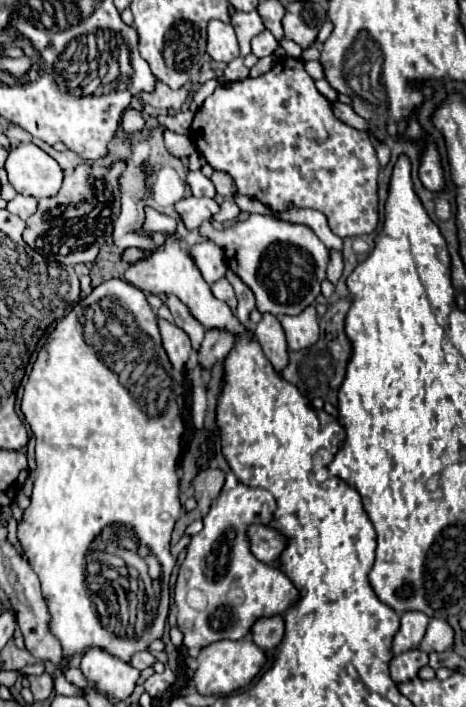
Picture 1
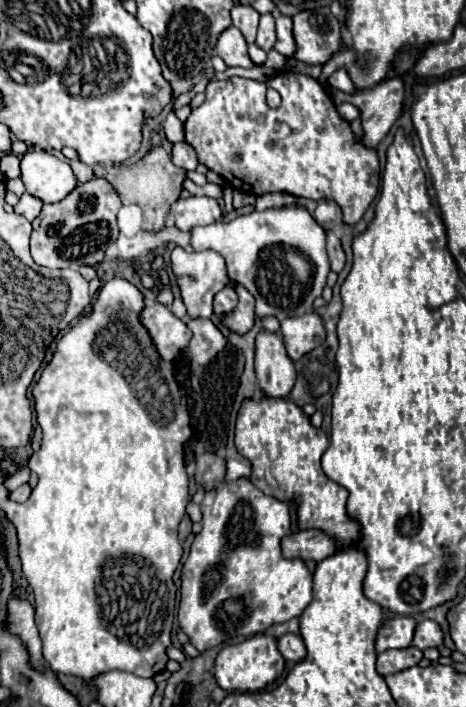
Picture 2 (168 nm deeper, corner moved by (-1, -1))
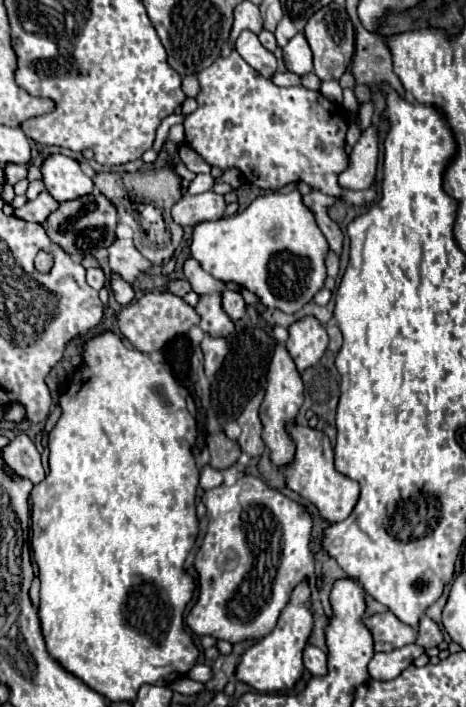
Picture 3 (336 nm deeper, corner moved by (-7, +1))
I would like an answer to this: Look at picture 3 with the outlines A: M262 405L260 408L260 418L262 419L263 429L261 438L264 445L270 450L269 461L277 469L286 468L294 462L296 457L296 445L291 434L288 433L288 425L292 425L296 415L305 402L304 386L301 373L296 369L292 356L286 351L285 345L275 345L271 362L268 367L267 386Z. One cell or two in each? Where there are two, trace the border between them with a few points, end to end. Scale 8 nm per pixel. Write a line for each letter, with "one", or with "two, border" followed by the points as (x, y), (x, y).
A: one

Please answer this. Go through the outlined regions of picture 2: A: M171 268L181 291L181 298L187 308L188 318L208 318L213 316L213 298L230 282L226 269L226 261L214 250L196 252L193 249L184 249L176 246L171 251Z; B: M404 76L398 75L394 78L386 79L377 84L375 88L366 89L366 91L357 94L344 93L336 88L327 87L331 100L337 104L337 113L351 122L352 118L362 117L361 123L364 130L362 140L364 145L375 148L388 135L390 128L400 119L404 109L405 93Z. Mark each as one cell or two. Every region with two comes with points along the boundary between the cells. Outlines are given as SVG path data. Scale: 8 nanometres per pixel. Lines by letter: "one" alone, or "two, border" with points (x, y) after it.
A: one
B: two, border (337, 104), (348, 101), (358, 109), (361, 115)

